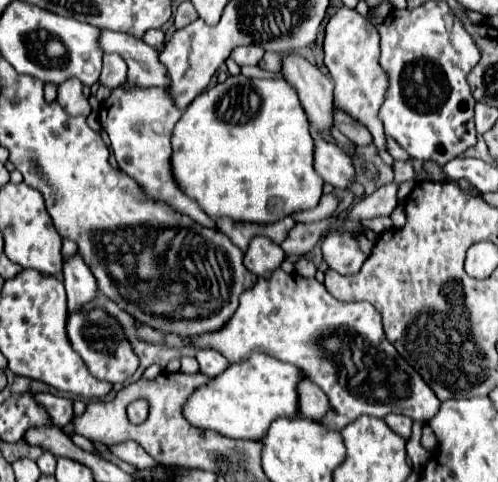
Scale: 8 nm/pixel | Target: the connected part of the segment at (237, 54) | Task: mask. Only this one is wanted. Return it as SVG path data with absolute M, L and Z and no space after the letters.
M239 46L231 52L231 58L239 66L255 66L263 58L263 48L259 48L259 46Z

